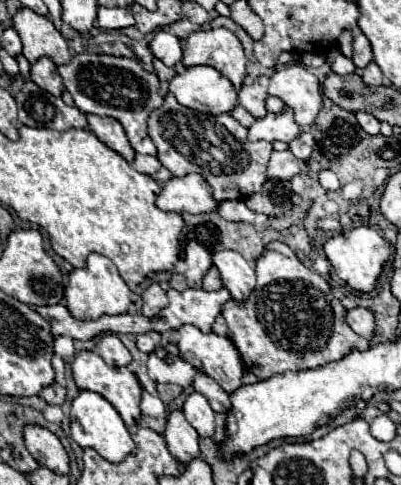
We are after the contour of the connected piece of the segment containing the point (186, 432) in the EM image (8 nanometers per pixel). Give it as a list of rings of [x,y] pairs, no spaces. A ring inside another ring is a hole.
[[[172,411],[170,413],[164,439],[166,439],[170,455],[176,461],[180,461],[182,465],[188,465],[192,459],[196,459],[200,455],[200,451],[198,451],[198,433],[186,421],[182,411]]]

